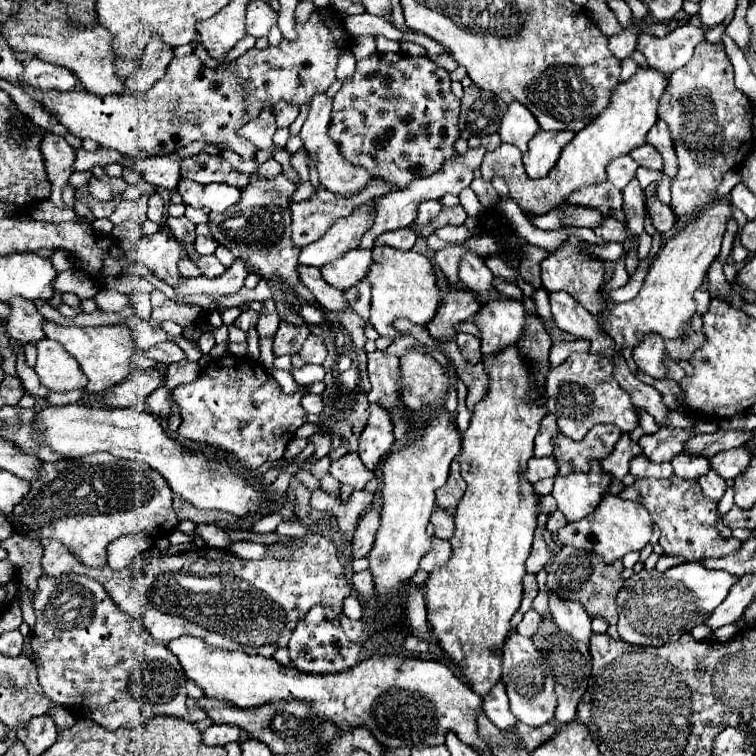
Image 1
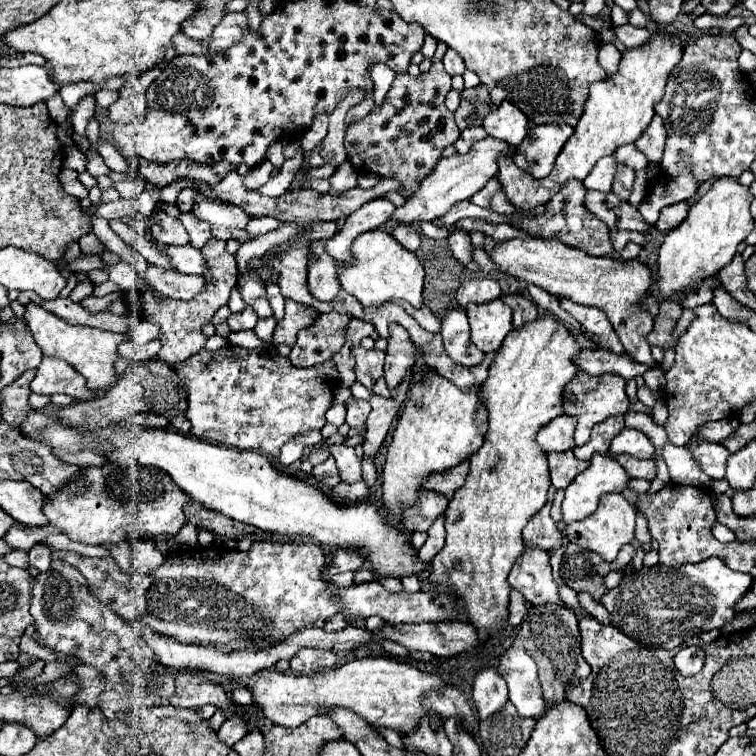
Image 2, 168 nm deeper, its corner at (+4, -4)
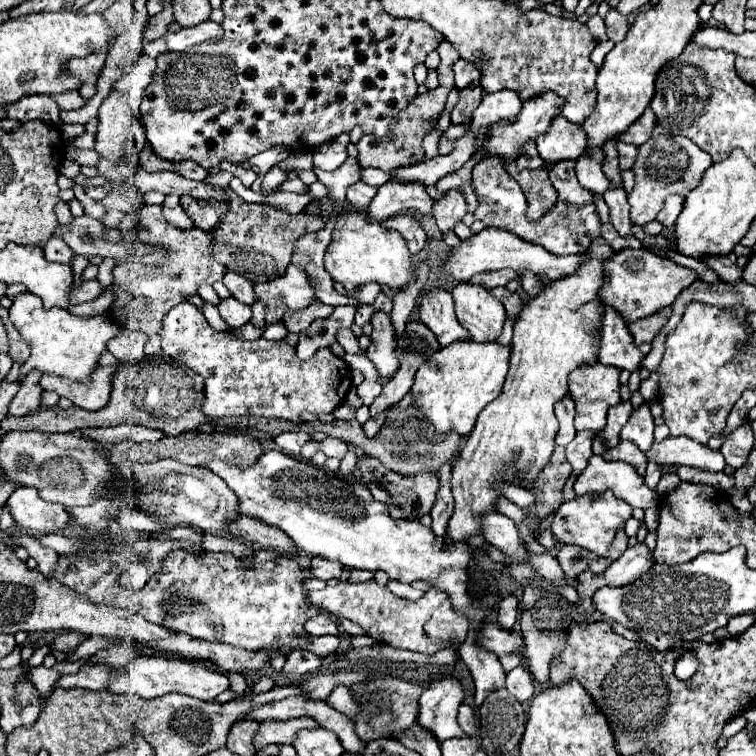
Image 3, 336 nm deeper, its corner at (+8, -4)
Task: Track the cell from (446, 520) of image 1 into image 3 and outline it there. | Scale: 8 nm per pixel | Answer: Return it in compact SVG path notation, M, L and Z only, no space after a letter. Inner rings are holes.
M361 456L357 462L357 468L363 474L363 482L367 482L367 488L371 494L383 502L389 508L391 518L399 520L421 520L425 514L431 512L435 500L437 500L437 490L439 490L439 480L435 474L417 474L417 476L401 476L391 470L387 470L377 458L371 456Z

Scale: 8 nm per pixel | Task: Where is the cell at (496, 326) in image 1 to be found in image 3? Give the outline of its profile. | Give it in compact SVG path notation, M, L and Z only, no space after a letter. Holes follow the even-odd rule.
M467 282L453 288L453 300L455 300L455 312L457 320L471 332L475 342L495 342L503 330L503 324L507 320L507 314L503 310L503 304L493 298L483 286L471 286Z

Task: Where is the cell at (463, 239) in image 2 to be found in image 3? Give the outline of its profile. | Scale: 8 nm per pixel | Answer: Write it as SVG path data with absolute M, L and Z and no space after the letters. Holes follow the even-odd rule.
M449 190L439 202L435 202L435 220L443 234L451 232L457 222L467 214L467 202L459 190Z

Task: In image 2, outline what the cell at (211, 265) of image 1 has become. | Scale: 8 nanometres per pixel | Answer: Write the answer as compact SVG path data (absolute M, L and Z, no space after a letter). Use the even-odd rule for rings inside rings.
M163 246L161 254L165 254L171 266L183 274L203 274L205 258L193 246Z

